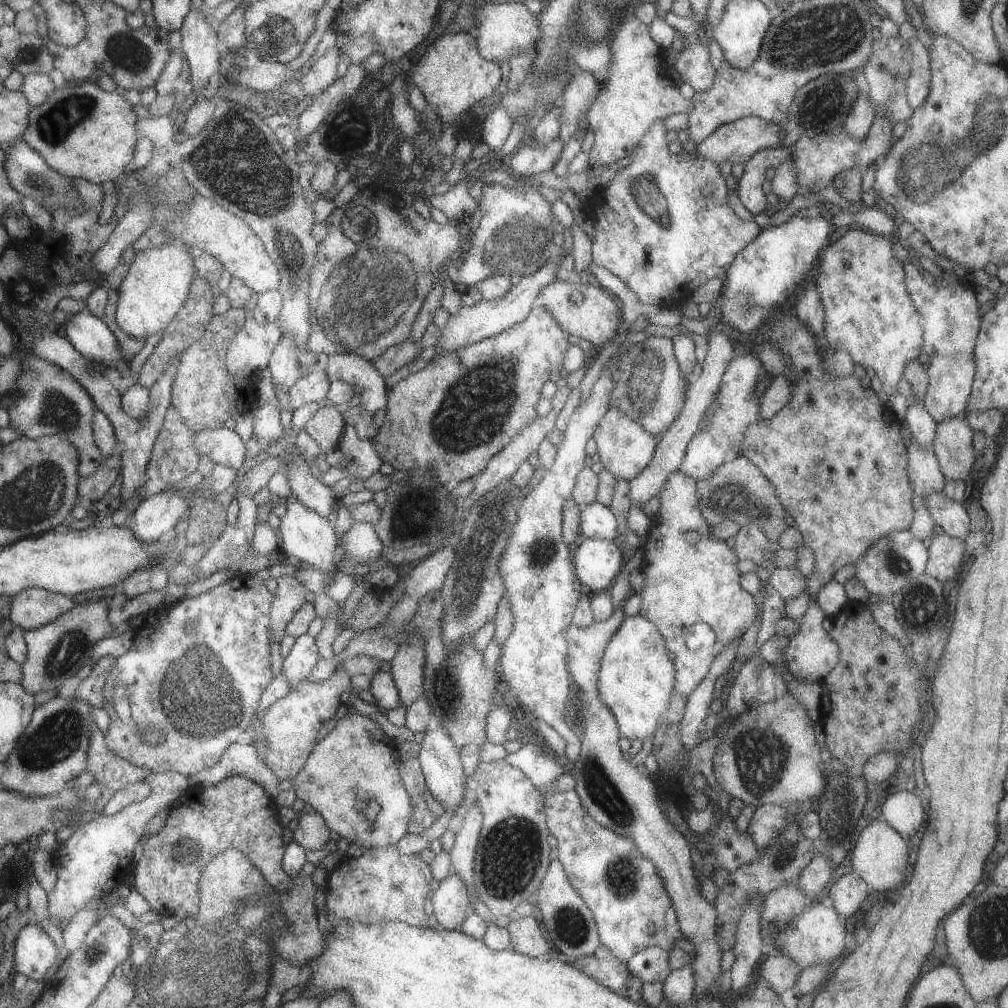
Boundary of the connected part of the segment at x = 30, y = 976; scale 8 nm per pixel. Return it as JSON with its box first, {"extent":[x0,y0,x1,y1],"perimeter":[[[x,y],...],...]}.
{"extent":[13,926,57,982],"perimeter":[[[25,926],[13,946],[13,974],[23,974],[27,980],[41,982],[51,976],[51,966],[57,956],[51,938],[39,926]]]}

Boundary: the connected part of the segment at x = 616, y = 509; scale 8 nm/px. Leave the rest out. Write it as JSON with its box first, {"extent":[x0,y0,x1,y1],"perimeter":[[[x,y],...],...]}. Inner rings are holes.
{"extent":[607,480,637,550],"perimeter":[[[617,480],[615,488],[613,488],[613,496],[611,496],[611,502],[607,504],[609,512],[613,514],[615,518],[615,542],[625,542],[629,546],[629,550],[637,550],[637,534],[631,532],[631,528],[627,526],[627,514],[629,514],[629,500],[627,500],[627,492],[629,492],[629,482],[627,480]]]}

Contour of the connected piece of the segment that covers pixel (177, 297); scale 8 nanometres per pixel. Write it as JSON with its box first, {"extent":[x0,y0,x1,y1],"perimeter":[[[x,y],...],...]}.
{"extent":[115,242,193,340],"perimeter":[[[167,242],[157,248],[139,250],[133,254],[131,266],[117,288],[115,324],[117,328],[135,340],[147,340],[151,334],[165,330],[175,312],[185,302],[193,282],[193,260],[181,242]]]}

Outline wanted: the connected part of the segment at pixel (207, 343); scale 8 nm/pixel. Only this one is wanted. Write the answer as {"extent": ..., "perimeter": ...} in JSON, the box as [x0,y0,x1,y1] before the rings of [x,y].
{"extent":[171,308,245,430],"perimeter":[[[229,308],[219,316],[211,316],[205,324],[205,330],[199,338],[179,356],[179,364],[175,370],[173,386],[171,386],[171,408],[181,418],[185,428],[201,430],[201,428],[217,428],[227,422],[227,404],[235,408],[235,414],[243,412],[245,398],[235,396],[235,378],[225,372],[225,352],[231,338],[245,324],[243,308]]]}

